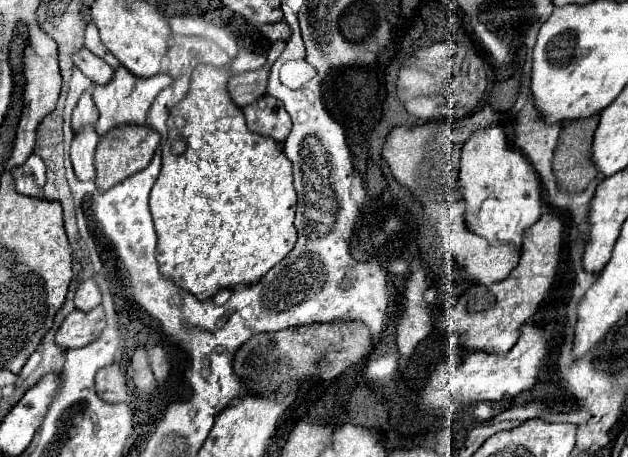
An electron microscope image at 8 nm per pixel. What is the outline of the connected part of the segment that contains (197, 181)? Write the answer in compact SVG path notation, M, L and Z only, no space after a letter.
M211 64L195 68L189 94L173 108L173 112L185 118L185 126L169 130L167 142L163 144L161 174L149 198L157 230L157 262L161 276L201 302L223 288L259 282L297 242L297 230L293 226L297 194L293 188L291 162L279 152L277 142L253 134L247 128L243 110L233 104L227 92L227 80L231 76L231 70Z

